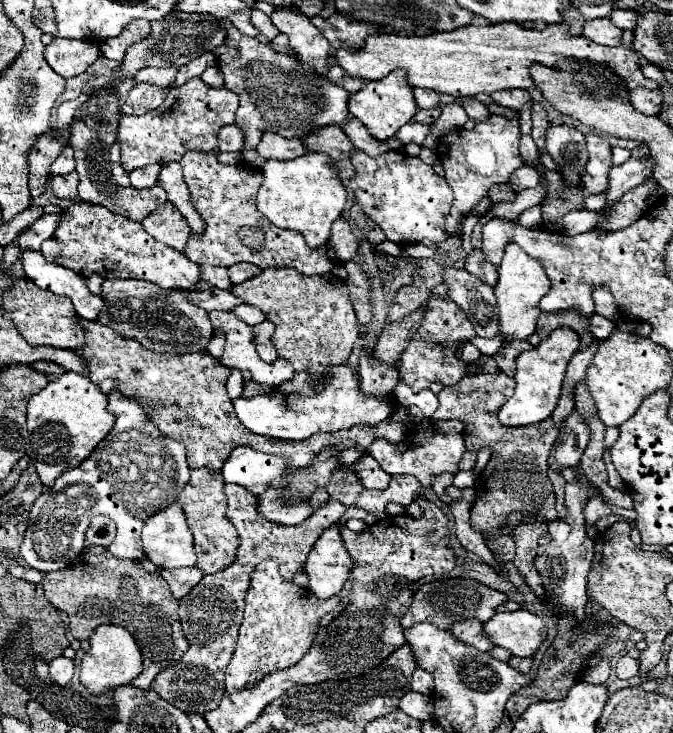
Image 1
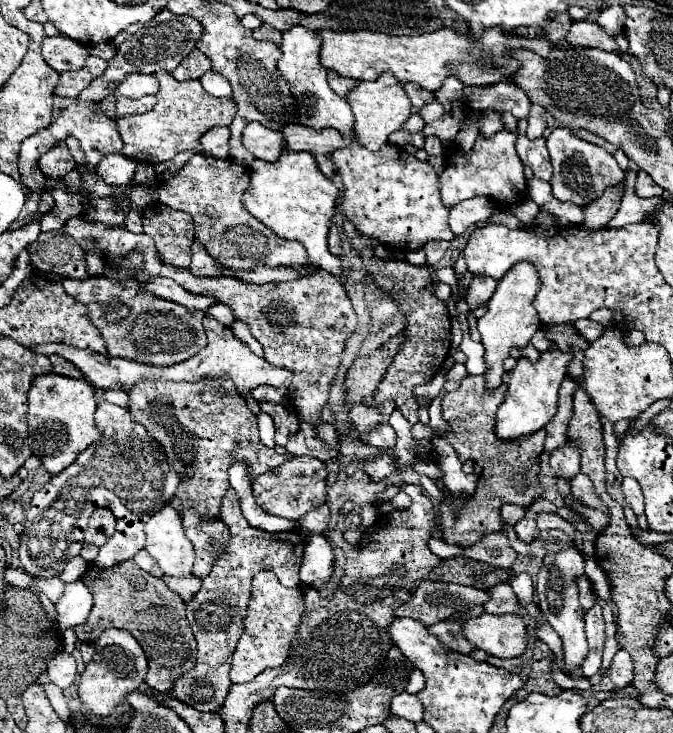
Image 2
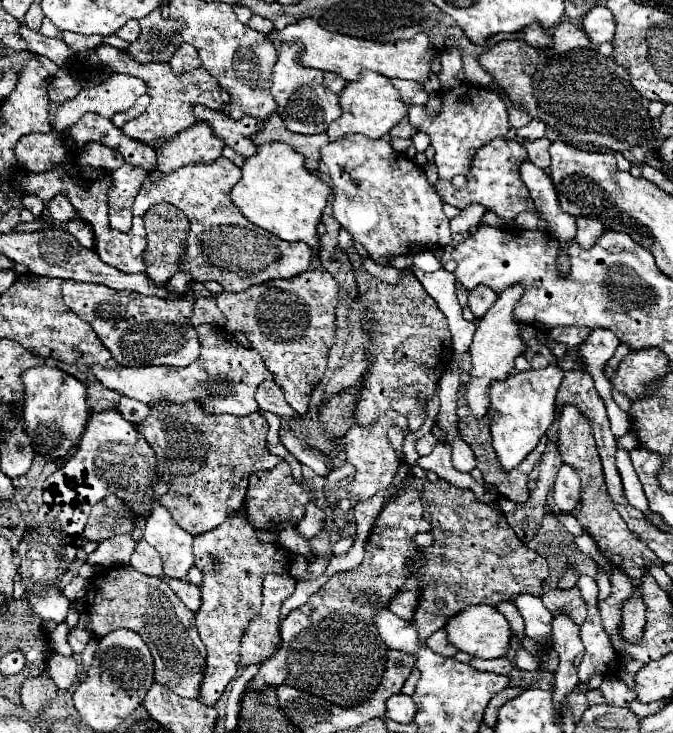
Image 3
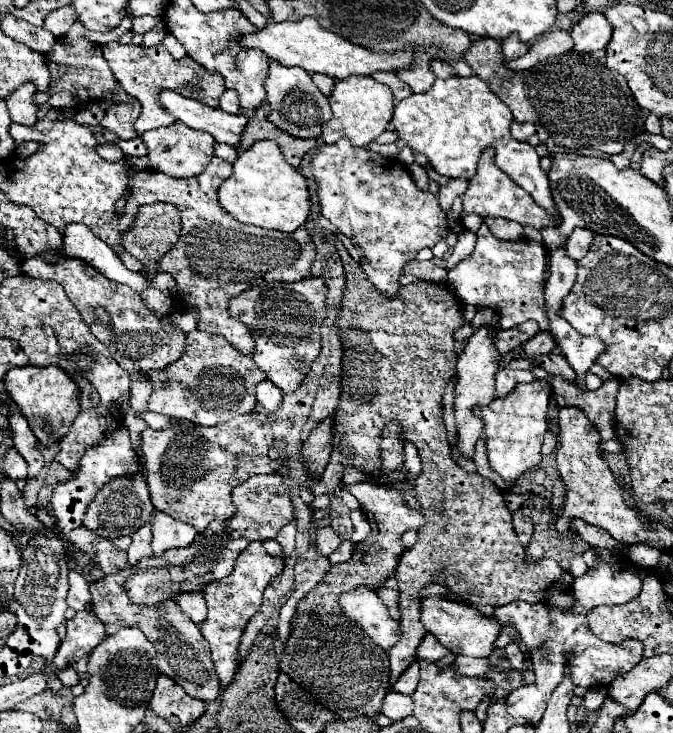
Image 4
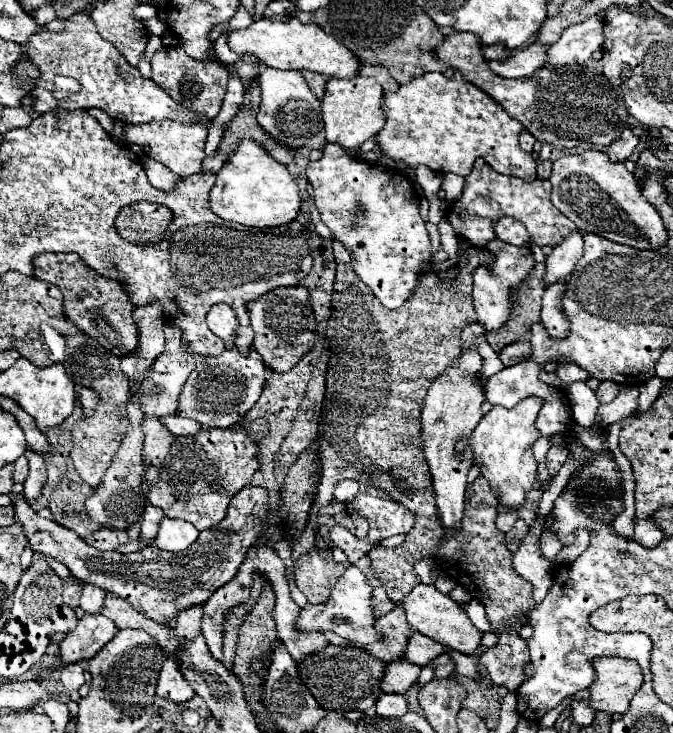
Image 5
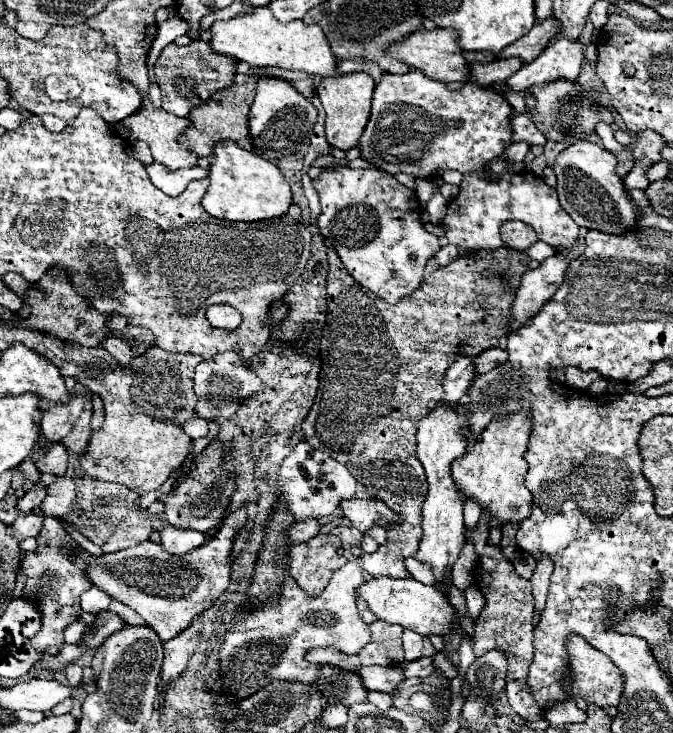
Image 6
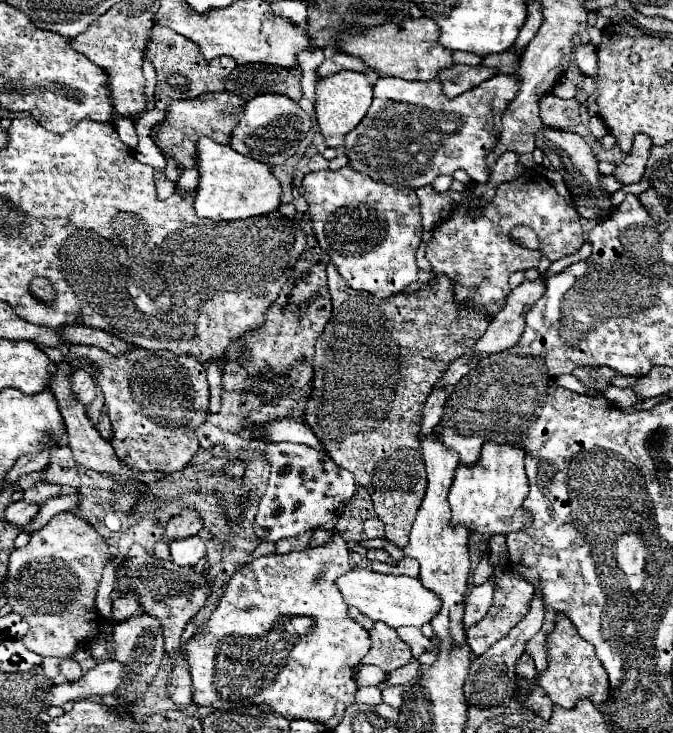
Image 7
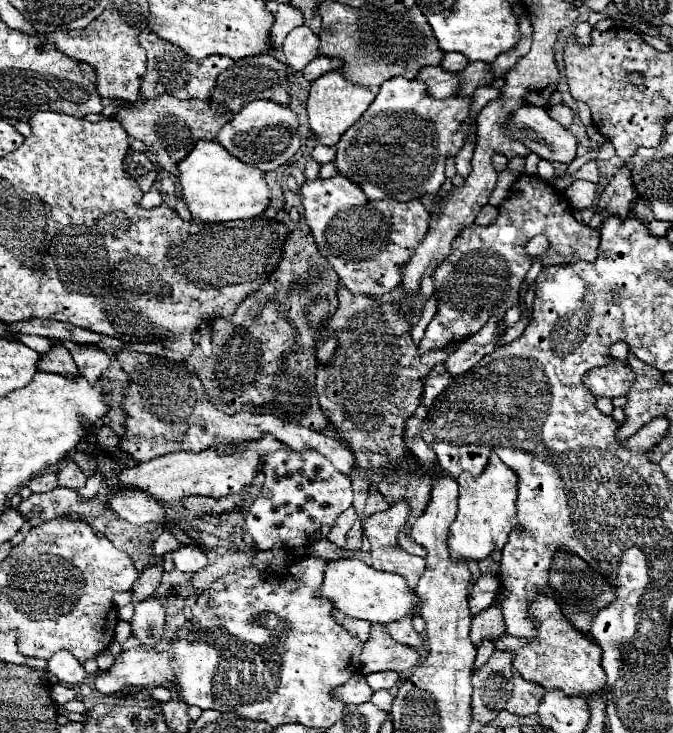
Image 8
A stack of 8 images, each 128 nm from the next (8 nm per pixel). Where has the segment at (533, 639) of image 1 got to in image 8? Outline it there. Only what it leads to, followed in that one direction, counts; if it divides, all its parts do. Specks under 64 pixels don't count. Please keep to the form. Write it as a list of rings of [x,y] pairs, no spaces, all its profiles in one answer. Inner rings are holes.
[[[340,558],[336,562],[330,562],[324,574],[324,584],[322,584],[324,596],[336,602],[336,610],[352,616],[352,618],[362,618],[368,622],[396,622],[406,616],[414,616],[414,612],[420,608],[420,598],[416,590],[412,590],[406,580],[398,574],[388,574],[374,570],[372,566],[366,566],[360,560],[348,560]]]

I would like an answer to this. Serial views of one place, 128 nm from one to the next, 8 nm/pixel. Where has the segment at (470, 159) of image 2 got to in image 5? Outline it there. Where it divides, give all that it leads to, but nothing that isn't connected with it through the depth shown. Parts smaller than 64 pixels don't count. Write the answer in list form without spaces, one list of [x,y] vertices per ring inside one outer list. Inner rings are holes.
[[[478,158],[472,172],[466,176],[462,198],[450,204],[448,222],[452,224],[458,238],[468,240],[472,244],[486,244],[488,240],[496,238],[492,228],[494,222],[504,214],[508,214],[514,216],[516,220],[522,220],[531,239],[539,246],[556,246],[572,230],[576,230],[576,226],[572,224],[572,220],[568,220],[560,210],[556,210],[550,204],[550,192],[552,192],[552,184],[548,180],[536,178],[532,182],[524,182],[520,178],[504,176],[498,174],[494,168],[490,168],[482,158]]]

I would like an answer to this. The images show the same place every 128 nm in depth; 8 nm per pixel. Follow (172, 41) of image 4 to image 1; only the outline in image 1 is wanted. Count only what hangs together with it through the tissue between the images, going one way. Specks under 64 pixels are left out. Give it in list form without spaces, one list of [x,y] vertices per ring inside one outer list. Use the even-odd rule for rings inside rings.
[[[206,52],[198,58],[192,60],[187,65],[179,68],[175,78],[175,86],[182,86],[194,77],[200,77],[201,74],[210,66],[216,66],[217,59],[211,52]]]

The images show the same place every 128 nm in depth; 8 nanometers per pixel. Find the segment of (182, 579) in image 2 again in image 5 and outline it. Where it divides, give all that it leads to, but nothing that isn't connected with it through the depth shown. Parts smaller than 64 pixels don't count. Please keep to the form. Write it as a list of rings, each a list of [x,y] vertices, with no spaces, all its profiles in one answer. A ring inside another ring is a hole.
[[[200,604],[186,608],[178,614],[174,632],[178,634],[180,642],[188,642],[188,640],[192,640],[194,636],[200,634],[200,620],[202,620],[202,606]]]

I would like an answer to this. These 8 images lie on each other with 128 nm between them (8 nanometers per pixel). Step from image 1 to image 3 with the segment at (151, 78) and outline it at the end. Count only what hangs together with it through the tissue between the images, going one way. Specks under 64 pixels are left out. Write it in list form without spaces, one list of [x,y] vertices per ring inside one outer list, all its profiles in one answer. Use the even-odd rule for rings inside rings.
[[[114,74],[114,76],[108,78],[104,84],[86,86],[86,88],[80,90],[80,94],[78,94],[76,98],[64,102],[64,104],[56,110],[56,122],[52,124],[52,128],[54,128],[56,132],[64,132],[68,126],[76,124],[76,122],[82,118],[82,114],[86,114],[86,112],[94,112],[94,114],[100,114],[100,116],[104,116],[104,118],[112,118],[114,114],[132,108],[134,102],[136,102],[136,98],[142,96],[142,94],[146,94],[146,92],[148,92],[148,86],[146,86],[144,80],[140,80],[140,78],[136,78],[136,76],[130,76],[130,74]]]

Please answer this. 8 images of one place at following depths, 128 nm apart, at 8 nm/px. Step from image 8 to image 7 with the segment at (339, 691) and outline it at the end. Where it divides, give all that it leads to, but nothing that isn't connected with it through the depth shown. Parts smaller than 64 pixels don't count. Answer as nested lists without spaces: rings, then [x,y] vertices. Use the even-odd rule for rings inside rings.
[[[368,686],[368,688],[360,688],[356,692],[356,702],[364,702],[364,704],[372,704],[372,706],[378,706],[382,702],[382,694],[380,694],[380,688],[376,686]]]

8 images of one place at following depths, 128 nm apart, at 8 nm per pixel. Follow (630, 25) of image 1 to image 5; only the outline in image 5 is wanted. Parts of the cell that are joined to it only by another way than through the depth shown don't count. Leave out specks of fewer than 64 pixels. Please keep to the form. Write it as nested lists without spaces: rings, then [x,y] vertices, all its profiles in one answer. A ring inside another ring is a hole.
[[[592,16],[582,24],[574,24],[564,30],[562,38],[554,42],[548,50],[550,66],[564,64],[584,64],[592,52],[600,50],[604,44],[604,20],[600,16]]]

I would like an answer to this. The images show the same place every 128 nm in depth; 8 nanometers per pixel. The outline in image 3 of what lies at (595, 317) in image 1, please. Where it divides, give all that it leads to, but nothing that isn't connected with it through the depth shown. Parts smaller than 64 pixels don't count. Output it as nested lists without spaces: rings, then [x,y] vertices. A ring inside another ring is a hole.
[[[560,326],[560,328],[552,328],[548,334],[548,342],[562,342],[568,348],[576,348],[578,344],[582,344],[588,336],[590,336],[590,328],[568,328],[568,326]]]

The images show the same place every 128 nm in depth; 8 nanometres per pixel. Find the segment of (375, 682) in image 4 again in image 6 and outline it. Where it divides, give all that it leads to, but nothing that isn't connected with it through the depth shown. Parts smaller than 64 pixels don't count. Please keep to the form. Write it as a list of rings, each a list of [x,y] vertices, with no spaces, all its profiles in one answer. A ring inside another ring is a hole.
[[[352,498],[340,503],[343,514],[362,533],[373,526],[386,528],[389,523],[401,520],[382,500],[376,498]],[[318,534],[290,548],[290,576],[306,594],[320,596],[334,570],[344,566],[344,556],[336,554],[338,548],[340,540],[328,534]],[[324,664],[320,668],[320,680],[316,688],[328,706],[334,704],[352,706],[356,702],[364,702],[368,694],[358,672],[342,670],[340,666],[330,666],[330,664]]]

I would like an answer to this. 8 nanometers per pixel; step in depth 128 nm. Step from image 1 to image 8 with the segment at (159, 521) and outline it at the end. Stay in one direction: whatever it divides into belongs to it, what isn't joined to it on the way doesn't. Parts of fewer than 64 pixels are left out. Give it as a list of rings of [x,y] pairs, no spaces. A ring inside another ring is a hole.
[[[196,544],[190,546],[180,546],[178,550],[172,552],[174,566],[182,572],[198,572],[208,564],[206,552],[202,548],[196,548]]]

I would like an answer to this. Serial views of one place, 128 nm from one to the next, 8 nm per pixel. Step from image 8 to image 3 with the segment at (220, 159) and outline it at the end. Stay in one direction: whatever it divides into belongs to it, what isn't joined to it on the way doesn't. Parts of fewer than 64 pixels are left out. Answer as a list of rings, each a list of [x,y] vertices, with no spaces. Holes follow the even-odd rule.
[[[288,144],[260,146],[260,152],[256,156],[246,158],[242,166],[242,178],[232,188],[236,206],[252,224],[258,224],[282,240],[305,242],[312,248],[314,256],[320,252],[316,226],[320,224],[330,194],[332,188],[322,178],[308,172],[304,166],[304,156],[288,148]]]

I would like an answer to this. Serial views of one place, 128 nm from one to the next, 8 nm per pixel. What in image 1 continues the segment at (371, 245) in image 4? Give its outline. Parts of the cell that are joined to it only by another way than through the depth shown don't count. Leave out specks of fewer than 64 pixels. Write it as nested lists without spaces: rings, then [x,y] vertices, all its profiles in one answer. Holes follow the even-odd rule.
[[[356,150],[352,152],[352,166],[356,170],[356,190],[354,190],[354,202],[362,206],[362,210],[374,220],[376,226],[380,226],[386,234],[388,240],[404,246],[404,244],[410,244],[410,242],[422,242],[424,238],[426,240],[432,240],[432,242],[442,242],[446,240],[446,232],[444,232],[444,220],[448,216],[448,210],[454,202],[454,194],[452,194],[452,188],[448,186],[448,182],[438,176],[434,172],[432,166],[424,164],[420,158],[412,158],[404,152],[386,152],[384,156],[378,156],[378,158],[370,158],[368,154]]]

